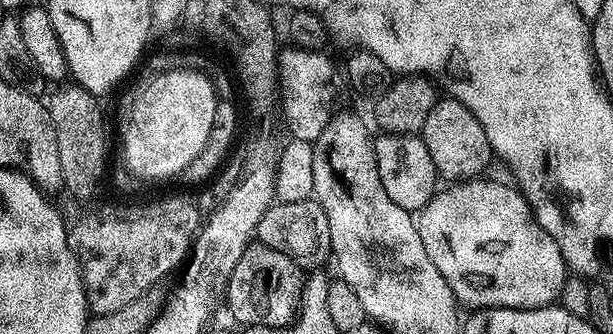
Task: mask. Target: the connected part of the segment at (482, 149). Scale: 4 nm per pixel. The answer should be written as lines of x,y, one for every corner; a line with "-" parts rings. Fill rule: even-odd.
452,98
438,99
437,105
427,114
427,122
423,122
419,133
427,146
427,154
431,154
431,162
435,162
438,177
445,182
460,182
480,177
494,159
491,142
487,142
487,134
483,134
483,126
463,102

